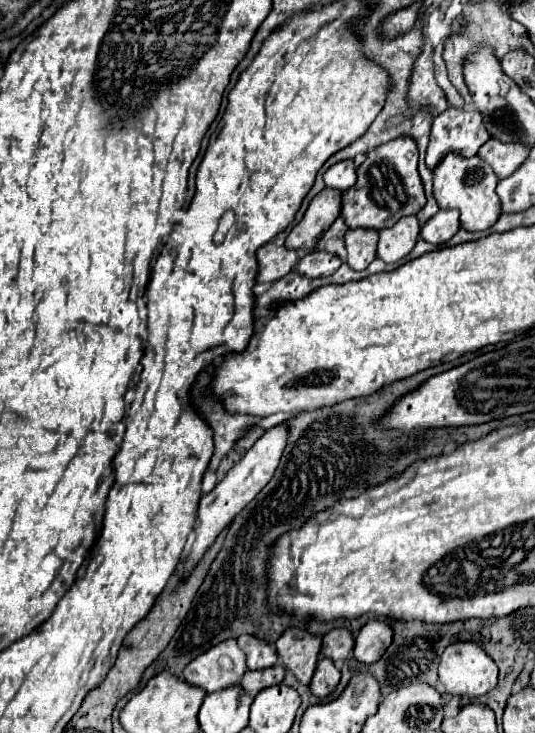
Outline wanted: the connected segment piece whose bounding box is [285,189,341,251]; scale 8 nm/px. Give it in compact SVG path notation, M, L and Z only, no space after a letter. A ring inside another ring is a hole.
M323 189L319 195L313 197L305 217L291 229L285 239L285 247L289 249L309 249L317 245L321 233L325 233L331 223L339 217L341 211L341 193L335 189Z

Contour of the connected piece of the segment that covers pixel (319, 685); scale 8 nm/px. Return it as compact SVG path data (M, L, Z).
M319 659L319 661L317 661L315 675L313 675L309 687L311 687L311 691L313 691L315 697L325 699L325 697L337 687L339 677L341 677L339 667L337 667L333 661L329 661L329 659Z

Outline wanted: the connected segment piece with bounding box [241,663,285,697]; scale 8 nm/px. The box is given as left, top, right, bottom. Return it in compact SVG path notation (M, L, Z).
M277 663L269 669L263 669L263 671L247 671L241 679L241 687L245 687L245 693L255 697L261 689L281 683L283 675L285 675L285 667L281 663Z

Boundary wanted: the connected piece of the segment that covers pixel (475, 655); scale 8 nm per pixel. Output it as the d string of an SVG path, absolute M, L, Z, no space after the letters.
M453 643L441 655L439 681L445 693L475 699L497 685L497 665L479 645Z

